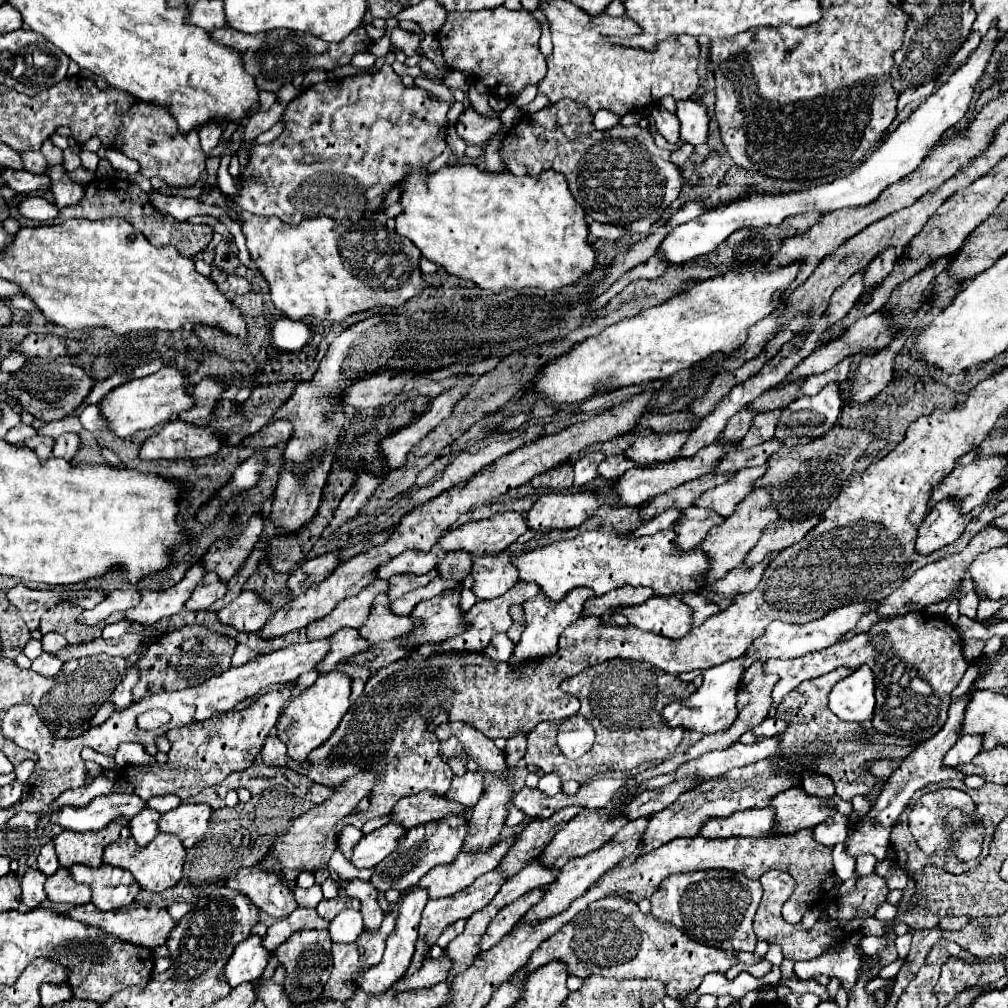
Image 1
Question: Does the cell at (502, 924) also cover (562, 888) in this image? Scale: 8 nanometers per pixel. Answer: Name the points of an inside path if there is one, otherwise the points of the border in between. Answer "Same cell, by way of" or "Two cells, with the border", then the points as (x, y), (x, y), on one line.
Two cells, with the border (524, 920), (525, 915), (535, 906), (535, 903), (539, 902), (539, 899), (541, 899), (543, 893), (547, 891), (548, 886)

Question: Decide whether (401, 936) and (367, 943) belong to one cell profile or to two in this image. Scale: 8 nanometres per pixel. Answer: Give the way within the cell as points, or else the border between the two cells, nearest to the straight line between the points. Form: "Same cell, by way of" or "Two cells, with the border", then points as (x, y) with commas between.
Two cells, with the border (367, 971), (370, 970), (370, 968), (377, 966), (382, 961), (385, 952), (385, 943), (386, 940), (390, 937), (392, 930), (394, 930), (398, 909)

